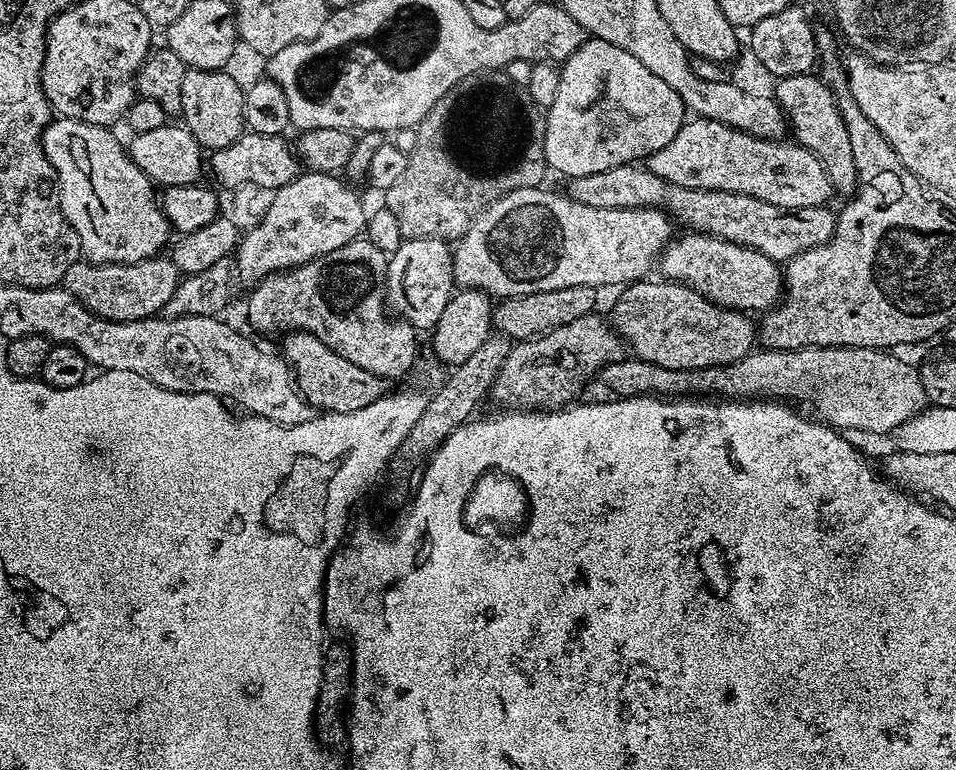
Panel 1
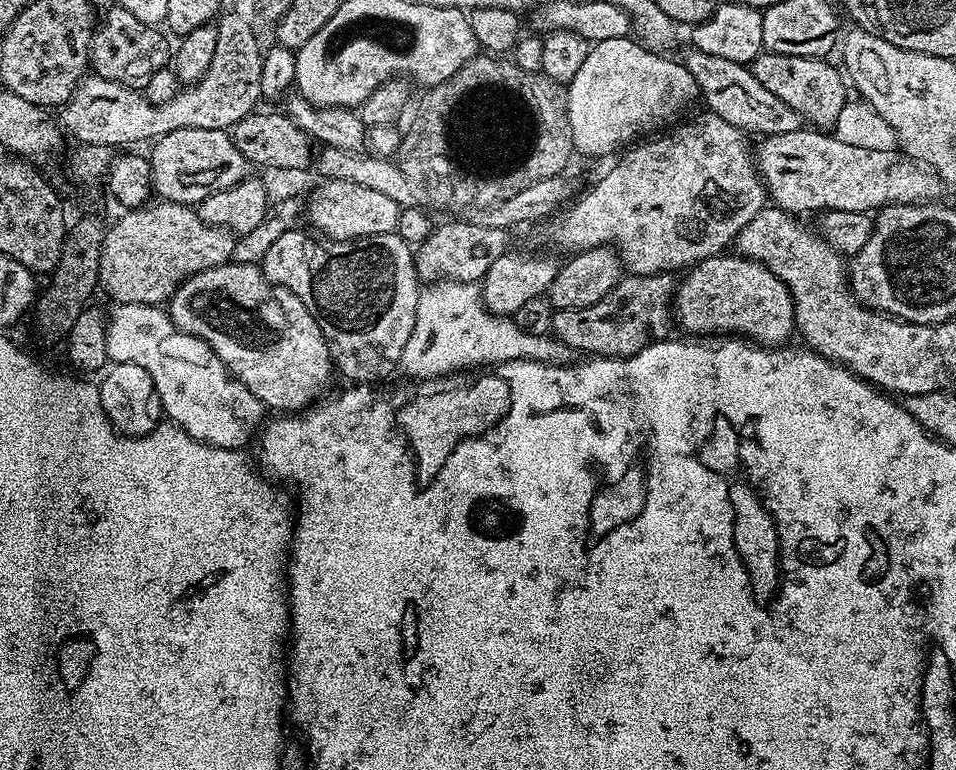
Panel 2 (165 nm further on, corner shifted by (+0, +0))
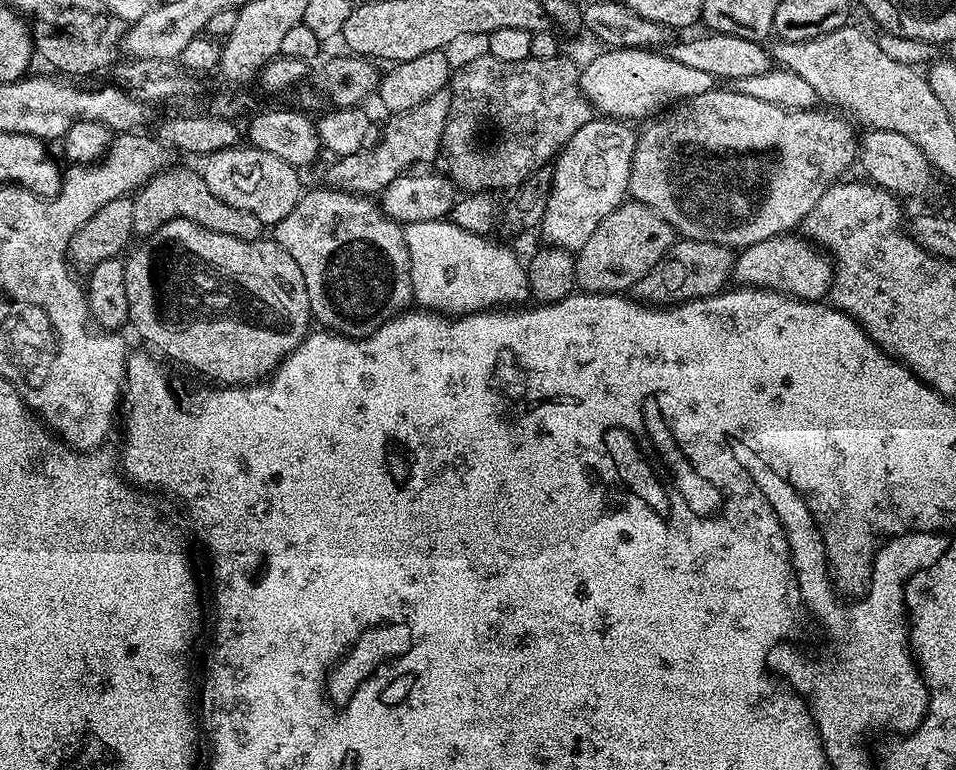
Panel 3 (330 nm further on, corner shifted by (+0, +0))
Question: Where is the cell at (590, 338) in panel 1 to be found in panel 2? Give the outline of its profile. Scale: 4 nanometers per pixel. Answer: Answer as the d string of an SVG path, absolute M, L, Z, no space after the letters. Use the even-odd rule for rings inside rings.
M671 272L653 276L625 275L594 306L562 308L553 311L551 331L559 343L573 350L585 348L585 353L598 356L633 356L646 346L655 344L669 335L668 327L674 324L674 297L677 277Z

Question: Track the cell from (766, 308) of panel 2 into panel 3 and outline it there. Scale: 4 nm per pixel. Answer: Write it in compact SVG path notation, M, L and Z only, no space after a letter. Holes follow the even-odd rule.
M785 234L754 242L754 246L739 249L736 264L732 267L735 283L750 288L769 288L783 292L796 300L820 302L832 289L833 261L827 252L800 234Z

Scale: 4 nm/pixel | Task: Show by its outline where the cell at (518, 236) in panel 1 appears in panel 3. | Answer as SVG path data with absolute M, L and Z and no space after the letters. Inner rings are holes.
M713 90L687 99L675 105L669 112L672 112L669 116L661 115L659 118L653 119L647 125L649 128L644 133L642 131L639 133L632 159L628 196L648 208L653 208L685 240L714 242L733 250L739 250L754 246L754 242L762 242L766 238L791 233L795 229L792 227L795 224L796 227L801 225L805 217L810 214L810 210L814 210L814 202L818 202L818 198L822 198L822 194L826 194L830 185L837 183L845 175L843 172L851 164L853 167L858 160L858 132L852 129L852 126L854 127L853 121L847 115L836 110L829 110L824 106L808 109L786 109L746 94Z

